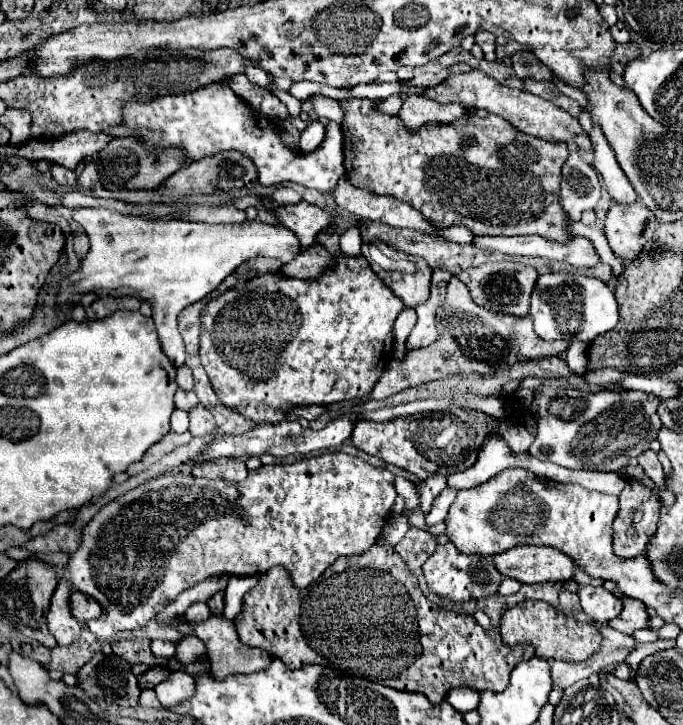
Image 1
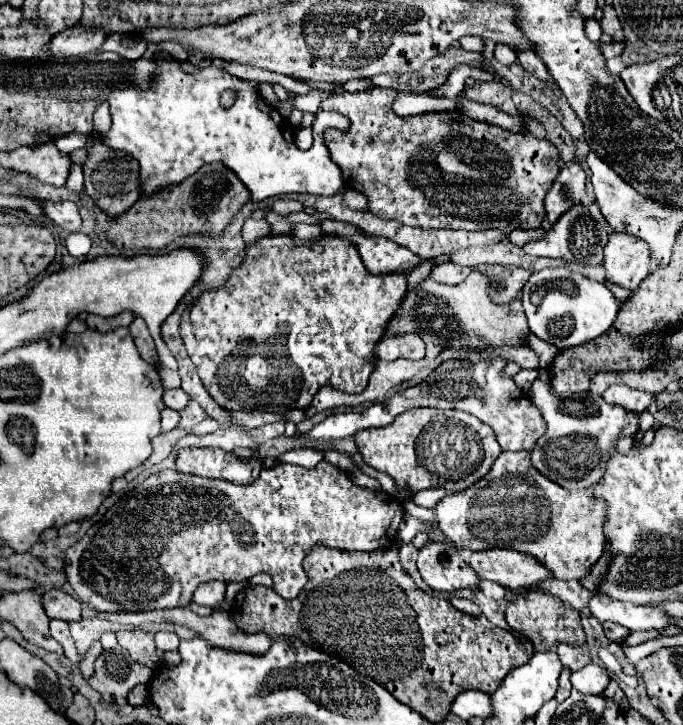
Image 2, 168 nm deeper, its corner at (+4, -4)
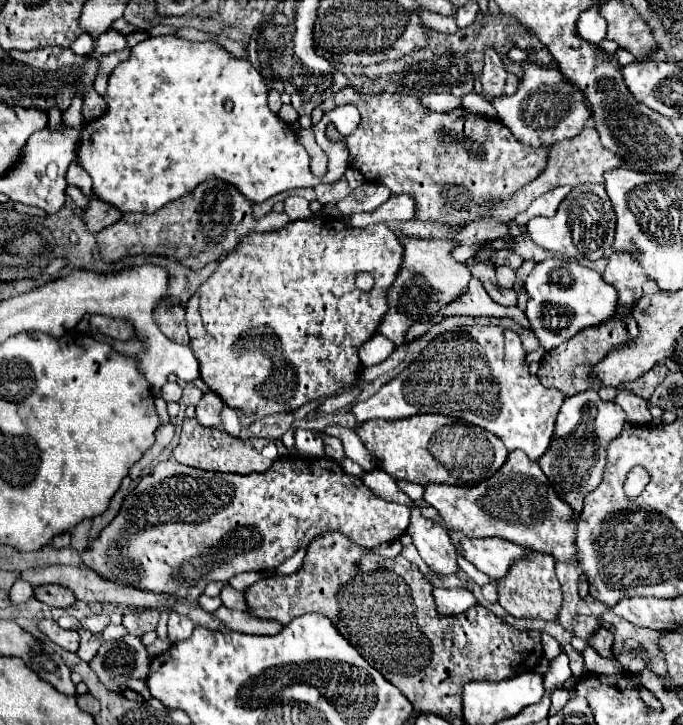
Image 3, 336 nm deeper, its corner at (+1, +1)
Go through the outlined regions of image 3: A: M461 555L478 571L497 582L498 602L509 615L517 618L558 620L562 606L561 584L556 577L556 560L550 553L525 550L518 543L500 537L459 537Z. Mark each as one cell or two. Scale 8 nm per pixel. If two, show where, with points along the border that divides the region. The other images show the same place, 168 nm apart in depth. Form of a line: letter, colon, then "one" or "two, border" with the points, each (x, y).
A: two, border (526, 550), (525, 554), (517, 558), (497, 582)

